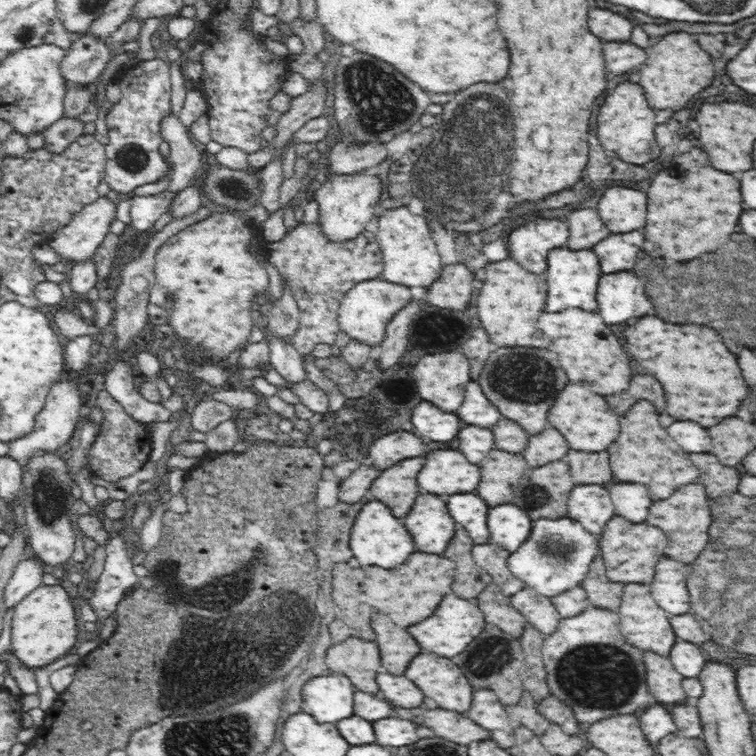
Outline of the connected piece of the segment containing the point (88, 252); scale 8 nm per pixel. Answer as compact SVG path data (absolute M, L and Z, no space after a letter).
M99 196L97 201L80 210L67 226L54 232L46 244L58 253L64 262L75 264L89 262L95 256L106 234L110 232L109 226L115 219L117 219L116 202L110 201L106 196Z

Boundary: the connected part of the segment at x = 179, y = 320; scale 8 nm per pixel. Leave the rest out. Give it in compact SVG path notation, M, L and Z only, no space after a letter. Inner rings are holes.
M212 212L210 217L191 224L168 238L156 254L155 284L150 292L149 303L160 308L169 308L170 315L167 316L166 323L176 332L176 336L196 346L200 362L208 362L210 358L225 360L226 356L236 352L240 346L246 346L254 328L266 326L268 314L258 316L256 320L254 304L260 292L270 290L270 280L266 268L262 266L262 248L260 260L256 258L256 254L250 254L250 246L254 244L254 236L250 232L252 228L246 222L238 220L234 214Z

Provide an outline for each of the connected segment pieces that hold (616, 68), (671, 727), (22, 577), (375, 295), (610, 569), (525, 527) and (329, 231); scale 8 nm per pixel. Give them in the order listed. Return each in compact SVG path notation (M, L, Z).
M610 42L610 46L604 46L604 60L606 60L608 72L620 76L624 72L636 70L638 66L642 66L646 60L646 52L628 42L620 42L620 44Z
M660 703L651 704L648 709L638 714L638 719L645 739L653 746L656 746L666 734L677 731L671 714Z
M27 557L26 560L20 562L4 589L3 603L5 610L15 608L22 598L26 598L30 592L42 585L44 573L45 570L41 569L38 560Z
M370 279L354 286L342 299L338 309L340 333L365 346L381 346L390 320L410 302L408 287L394 285L387 280Z
M616 514L606 522L601 535L598 545L602 551L601 557L610 582L630 585L630 582L649 584L653 581L657 560L665 555L664 548L667 545L667 538L662 529L628 522L626 518Z
M514 502L502 504L489 508L489 516L487 518L487 526L490 532L490 540L494 544L500 545L508 553L517 552L520 546L528 540L532 533L532 522L526 511L516 505Z
M360 172L352 174L336 174L323 184L313 187L312 197L318 202L320 227L324 237L330 242L342 243L355 240L365 232L366 224L374 218L374 208L378 205L382 194L380 178L364 175Z

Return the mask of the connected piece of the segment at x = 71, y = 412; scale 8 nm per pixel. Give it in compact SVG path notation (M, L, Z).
M67 372L50 387L44 408L38 412L32 432L9 444L10 457L23 464L36 452L55 451L72 438L76 422L85 414L83 399L80 396L80 388L78 388L79 380L75 378L76 375L72 374L70 377Z

